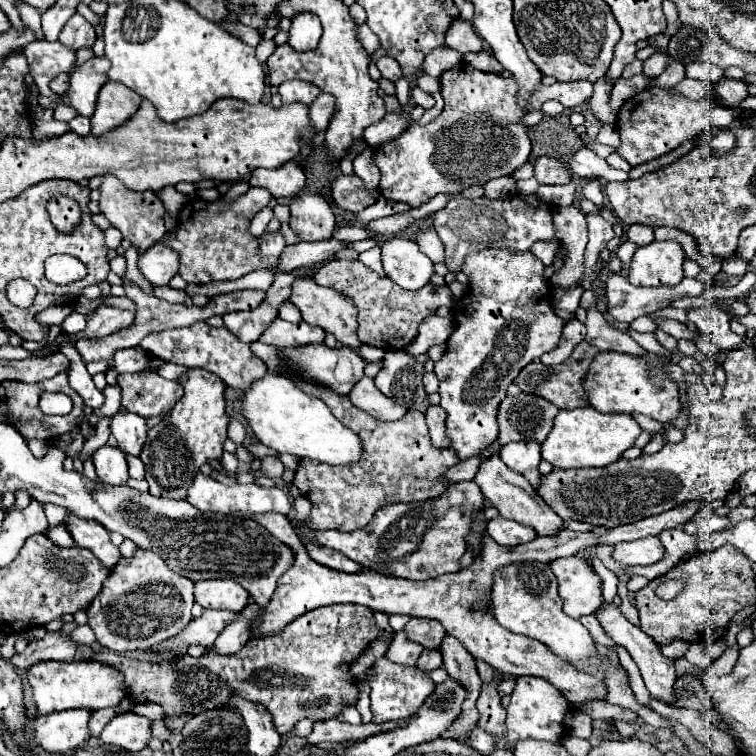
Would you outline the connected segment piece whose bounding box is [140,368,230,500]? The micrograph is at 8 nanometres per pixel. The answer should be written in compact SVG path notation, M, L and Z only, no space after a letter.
M190 368L184 376L186 380L180 380L184 388L182 398L176 402L170 418L148 430L148 440L140 454L142 462L146 464L146 482L150 484L150 494L156 498L186 498L186 490L200 472L200 466L210 458L220 460L224 452L230 422L224 402L226 384L202 368Z

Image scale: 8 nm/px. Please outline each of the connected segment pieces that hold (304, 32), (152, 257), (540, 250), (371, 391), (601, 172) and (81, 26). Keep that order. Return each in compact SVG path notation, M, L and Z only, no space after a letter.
M300 12L292 18L288 44L298 52L306 52L318 44L320 34L322 34L322 26L318 16L312 12Z
M158 242L138 258L138 268L144 274L144 278L150 280L154 286L168 286L170 278L178 272L178 252Z
M538 240L534 242L534 246L530 248L530 252L540 258L546 266L550 266L554 262L554 252L560 248L560 242L550 242L550 240Z
M362 378L354 388L352 392L348 394L348 398L358 406L362 408L364 412L372 414L374 418L378 420L400 420L404 414L406 414L406 408L400 406L400 404L394 404L390 398L386 398L376 386L374 386L374 380L370 378Z
M580 148L570 160L568 160L568 168L572 174L580 176L580 178L586 178L590 174L596 174L600 176L602 180L606 182L622 182L622 180L628 180L628 172L622 172L622 170L614 170L610 168L602 158L598 158L592 150L588 148Z
M74 14L70 18L70 22L66 22L66 26L60 32L58 42L62 42L66 48L70 50L80 50L80 48L92 48L96 40L96 32L94 26L88 24L80 14Z

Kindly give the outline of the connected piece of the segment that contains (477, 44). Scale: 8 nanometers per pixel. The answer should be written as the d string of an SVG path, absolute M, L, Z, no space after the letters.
M456 20L446 34L446 46L458 50L460 54L480 52L482 50L482 38L476 34L476 30L472 28L470 22Z

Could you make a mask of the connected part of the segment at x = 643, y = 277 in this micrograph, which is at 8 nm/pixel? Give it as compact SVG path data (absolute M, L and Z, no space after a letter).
M674 240L640 246L630 262L628 282L634 286L676 286L682 282L684 250Z

